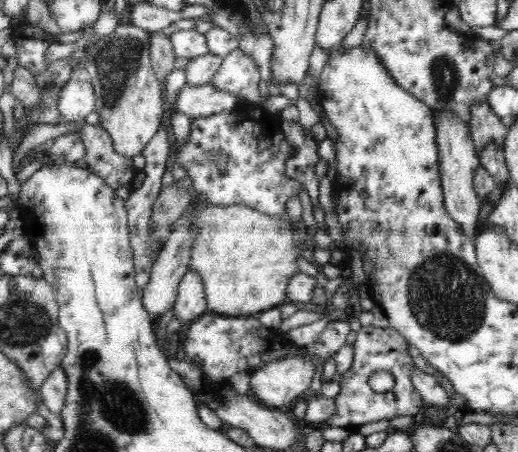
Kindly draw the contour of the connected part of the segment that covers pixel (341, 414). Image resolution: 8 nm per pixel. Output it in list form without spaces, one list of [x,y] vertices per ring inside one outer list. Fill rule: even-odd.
[[[363,326],[357,332],[356,342],[353,344],[354,358],[352,366],[342,374],[339,384],[340,392],[335,396],[334,403],[336,403],[336,410],[334,414],[326,420],[326,426],[328,427],[347,427],[355,430],[357,426],[374,422],[382,419],[390,420],[395,416],[414,416],[417,415],[424,406],[424,399],[420,396],[420,393],[414,389],[414,383],[412,383],[412,368],[414,368],[414,360],[410,356],[408,351],[409,341],[402,336],[396,329],[392,327],[381,328],[378,326]],[[376,371],[388,371],[394,375],[395,384],[390,390],[386,392],[376,392],[372,390],[369,385],[368,379],[370,375],[373,375]]]

